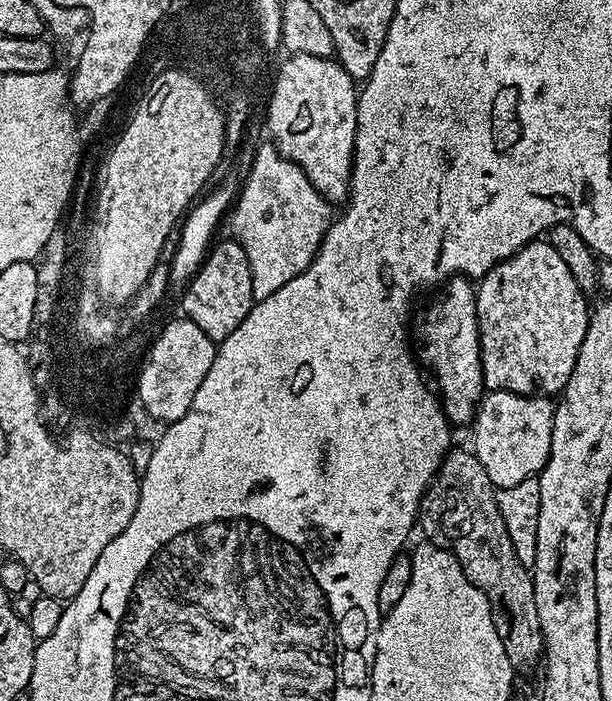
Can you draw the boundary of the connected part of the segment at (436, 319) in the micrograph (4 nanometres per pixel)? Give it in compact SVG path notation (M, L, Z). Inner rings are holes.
M453 276L440 291L444 292L438 293L436 301L429 306L428 317L417 322L416 332L414 324L414 344L418 349L419 363L436 375L435 387L442 401L444 415L453 425L468 426L471 425L477 407L486 392L480 365L476 289L471 279Z

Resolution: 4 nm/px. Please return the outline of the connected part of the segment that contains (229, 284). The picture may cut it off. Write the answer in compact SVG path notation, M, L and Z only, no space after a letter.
M225 238L220 245L213 247L197 270L195 276L188 281L183 289L183 315L202 330L202 334L211 340L222 341L250 314L254 303L252 298L252 283L250 282L250 262L246 258L246 250L231 238Z

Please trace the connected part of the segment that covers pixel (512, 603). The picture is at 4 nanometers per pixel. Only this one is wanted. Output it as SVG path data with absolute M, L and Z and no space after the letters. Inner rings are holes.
M449 451L440 464L436 477L428 484L424 496L420 499L418 528L424 531L423 539L427 543L444 548L462 566L462 574L486 598L492 607L494 626L498 630L498 638L502 638L502 656L513 669L532 668L541 663L544 654L544 635L538 622L538 606L534 602L534 582L532 573L522 562L518 562L518 554L514 554L514 546L510 534L506 534L506 522L502 522L502 514L496 501L497 489L493 488L482 462L478 462L475 451Z

